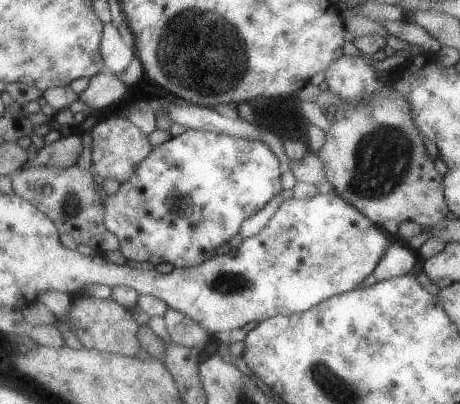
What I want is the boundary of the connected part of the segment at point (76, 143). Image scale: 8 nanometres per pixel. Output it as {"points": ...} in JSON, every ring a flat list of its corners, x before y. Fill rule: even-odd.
{"points":[[73,132,68,137,62,137,57,142,43,148,25,168,40,166,70,167,80,161,84,151,85,141,81,132]]}

